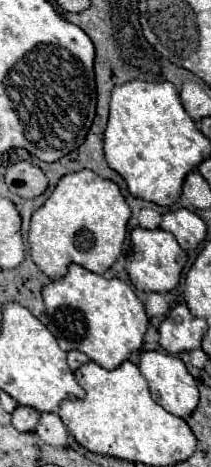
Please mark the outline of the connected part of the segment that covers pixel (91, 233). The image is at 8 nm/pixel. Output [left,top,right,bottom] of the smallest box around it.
[31,169,131,279]

